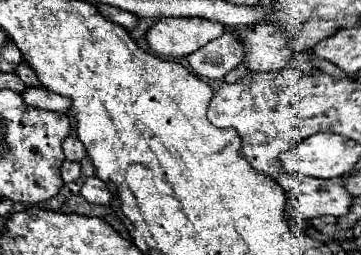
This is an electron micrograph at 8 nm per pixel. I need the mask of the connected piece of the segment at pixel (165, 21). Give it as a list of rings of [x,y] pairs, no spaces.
[[[160,18],[148,28],[146,42],[158,56],[180,58],[220,38],[224,30],[220,22],[206,18]]]

